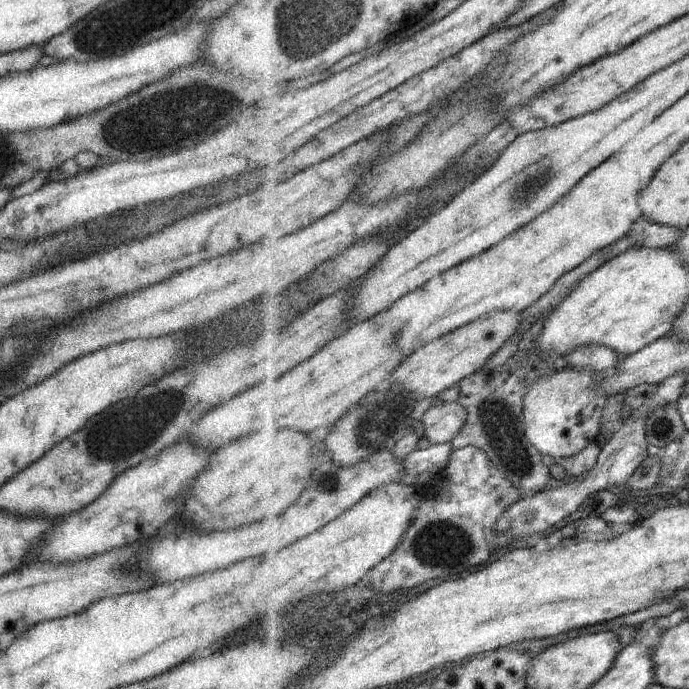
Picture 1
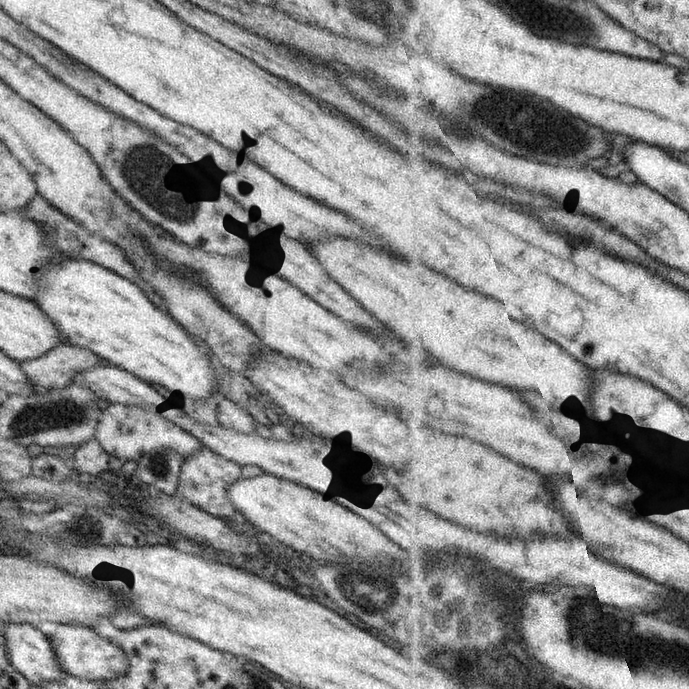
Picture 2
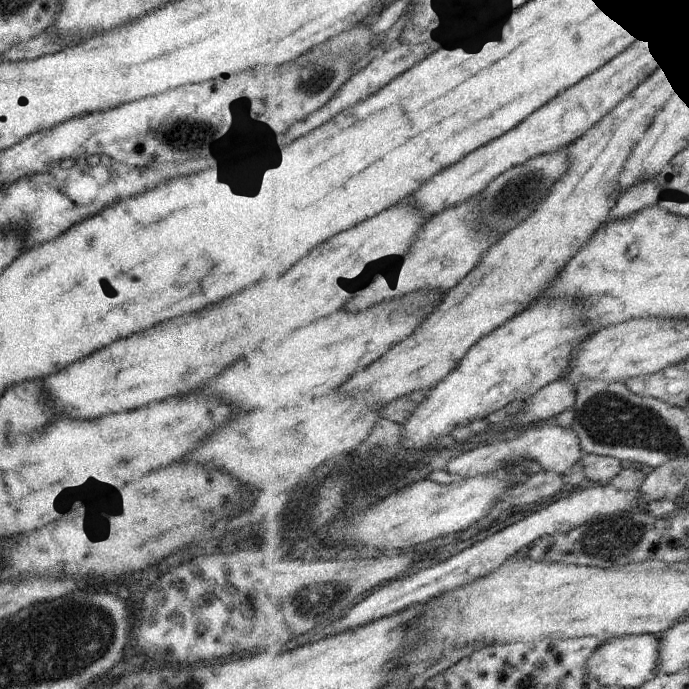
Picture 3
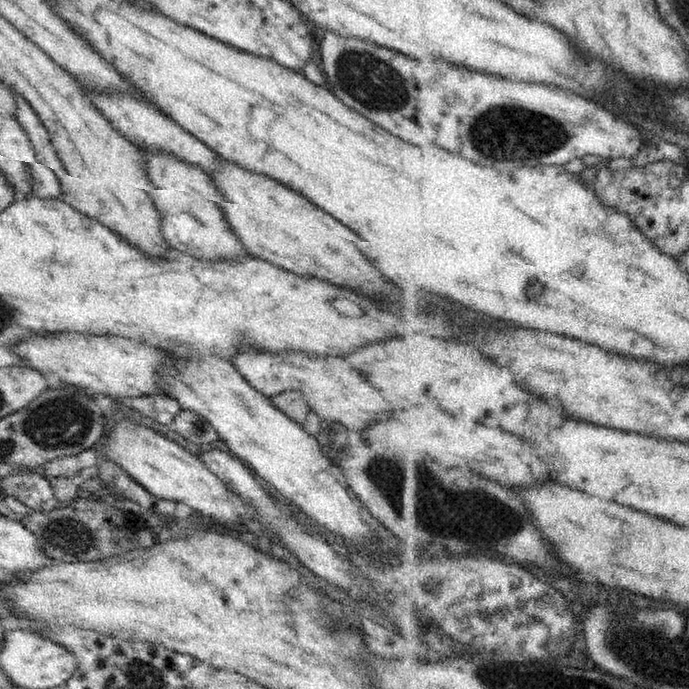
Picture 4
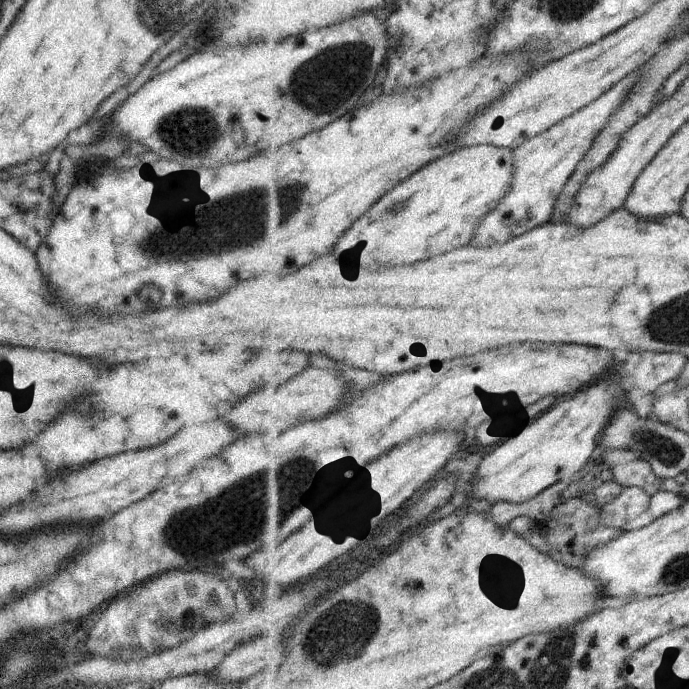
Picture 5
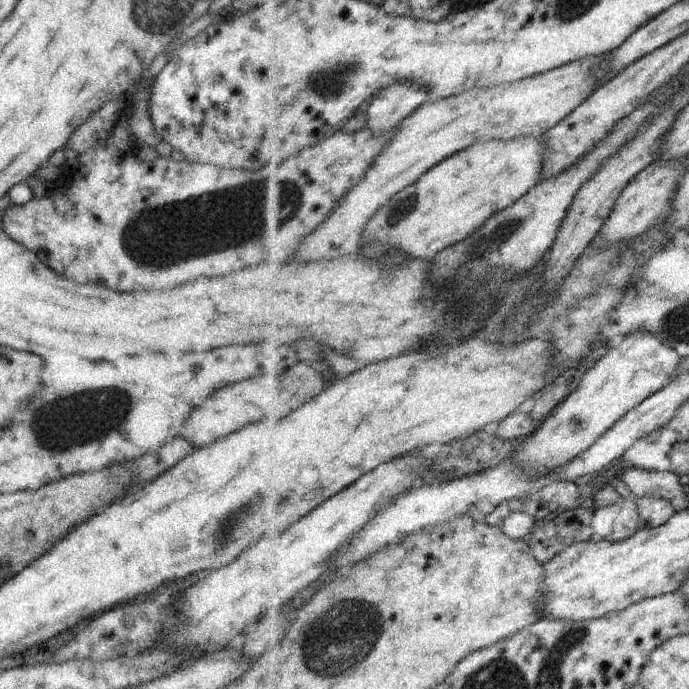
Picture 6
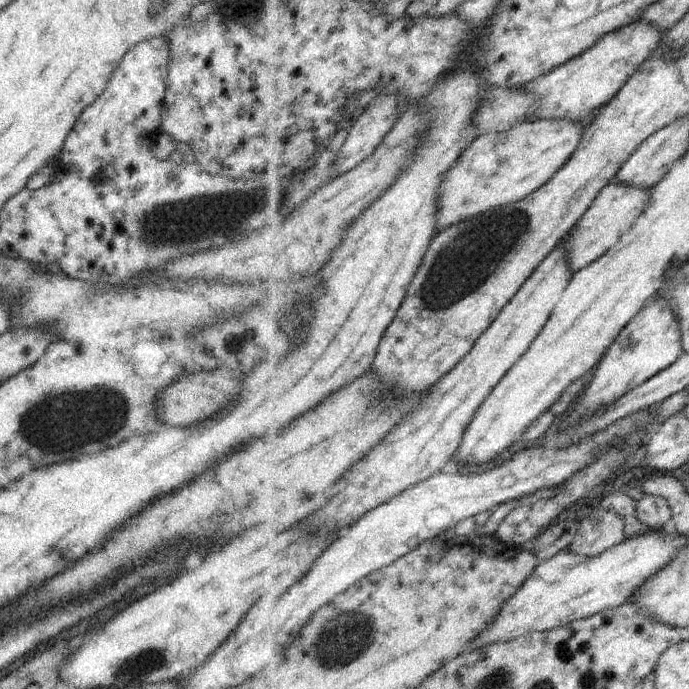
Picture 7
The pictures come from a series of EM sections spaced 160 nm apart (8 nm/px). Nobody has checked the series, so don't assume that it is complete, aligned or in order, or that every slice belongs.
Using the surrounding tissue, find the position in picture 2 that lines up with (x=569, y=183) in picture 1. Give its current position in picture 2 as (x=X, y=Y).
(x=116, y=176)

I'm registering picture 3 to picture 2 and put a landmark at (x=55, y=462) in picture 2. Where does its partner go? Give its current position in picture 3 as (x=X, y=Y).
(x=630, y=469)

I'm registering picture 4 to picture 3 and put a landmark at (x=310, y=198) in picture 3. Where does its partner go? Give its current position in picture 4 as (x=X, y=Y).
(x=385, y=199)

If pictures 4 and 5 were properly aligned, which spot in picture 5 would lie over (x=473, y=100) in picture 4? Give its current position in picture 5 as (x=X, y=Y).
(x=222, y=99)

